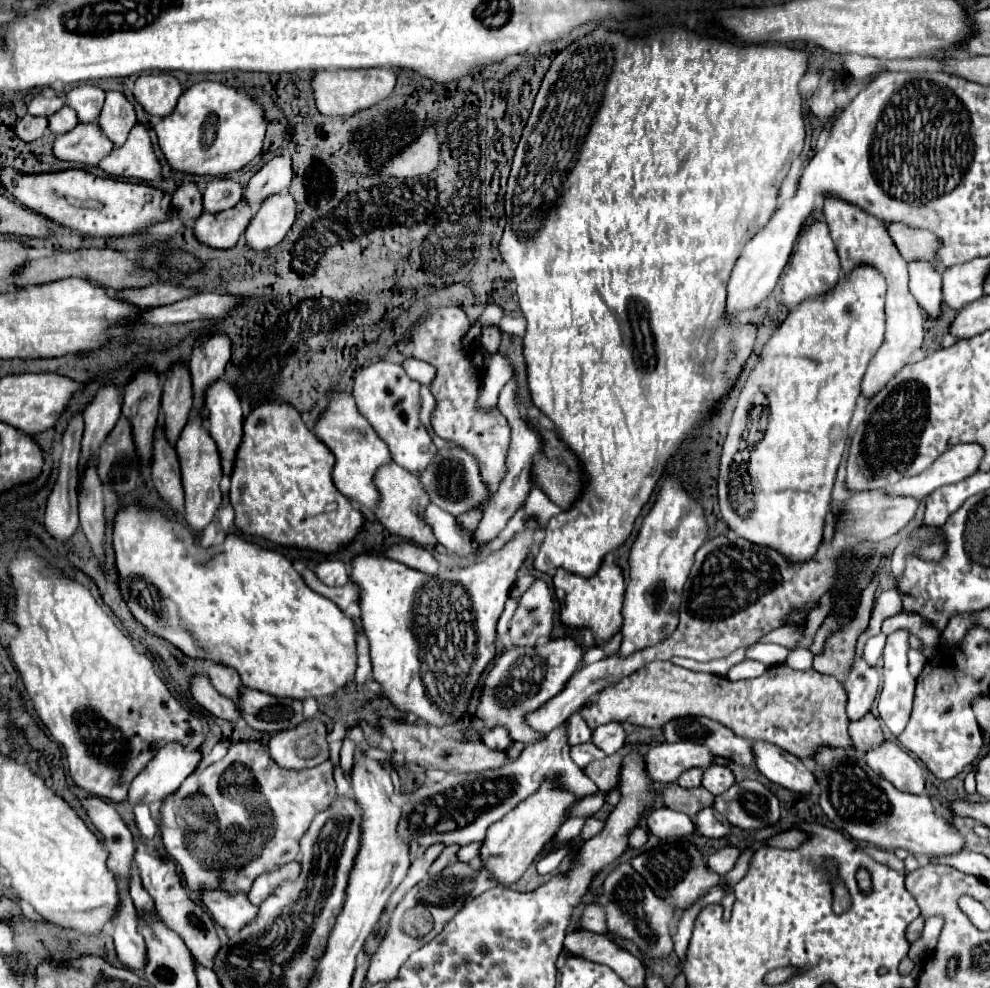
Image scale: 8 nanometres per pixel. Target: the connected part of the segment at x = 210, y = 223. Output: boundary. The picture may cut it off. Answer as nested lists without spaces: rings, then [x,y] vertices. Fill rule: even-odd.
[[[244,200],[236,204],[234,208],[224,210],[220,214],[202,212],[194,224],[194,236],[200,244],[206,244],[210,248],[228,250],[236,246],[250,218],[252,218],[250,206]]]

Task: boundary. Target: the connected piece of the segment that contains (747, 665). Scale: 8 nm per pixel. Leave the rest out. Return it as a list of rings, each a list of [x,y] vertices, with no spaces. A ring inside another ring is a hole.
[[[744,660],[736,666],[732,666],[728,670],[728,678],[730,680],[744,680],[744,678],[756,678],[756,676],[762,676],[766,670],[766,666],[762,662],[756,662],[756,660]]]

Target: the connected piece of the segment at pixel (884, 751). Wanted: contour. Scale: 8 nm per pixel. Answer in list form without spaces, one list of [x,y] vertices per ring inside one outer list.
[[[886,740],[876,750],[868,750],[866,762],[876,774],[890,780],[898,790],[910,794],[924,792],[924,776],[920,764],[898,744]]]

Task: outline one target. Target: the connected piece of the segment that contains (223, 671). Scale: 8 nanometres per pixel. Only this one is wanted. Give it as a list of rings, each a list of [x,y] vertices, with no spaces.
[[[210,664],[206,670],[212,686],[224,694],[226,698],[234,698],[234,702],[238,702],[240,698],[240,690],[242,690],[242,682],[236,670],[228,668],[228,666],[220,666],[220,664]]]

